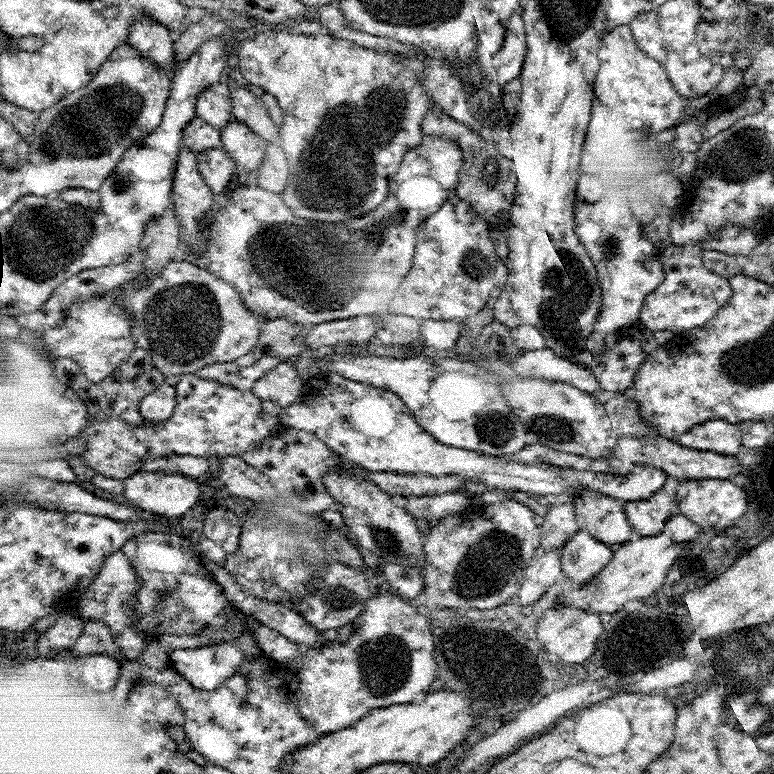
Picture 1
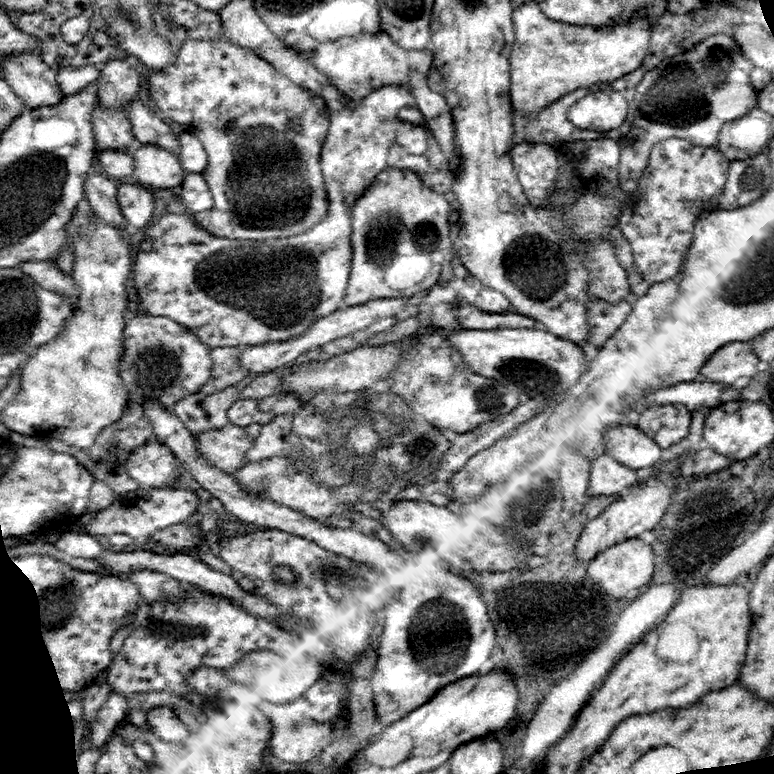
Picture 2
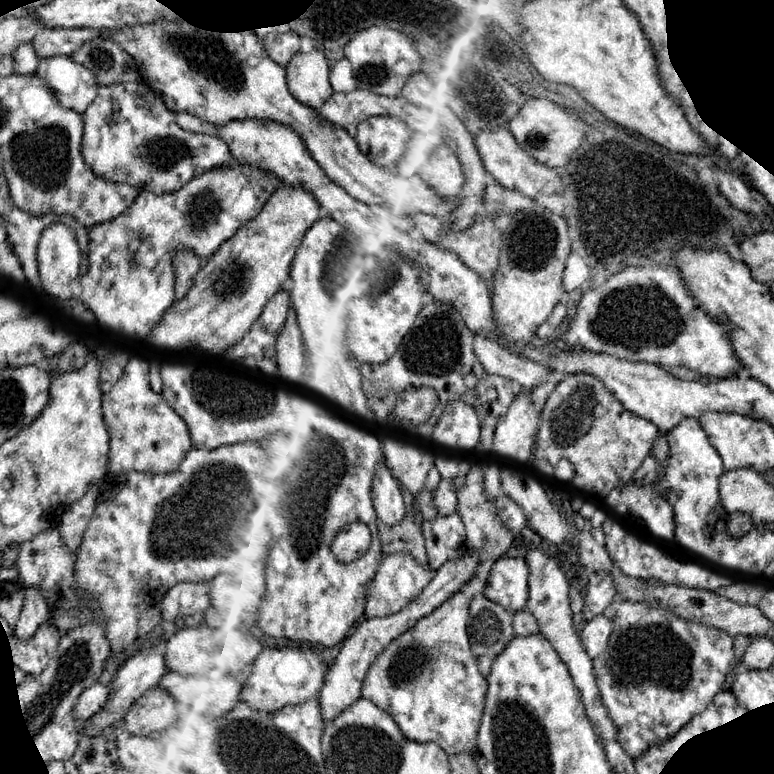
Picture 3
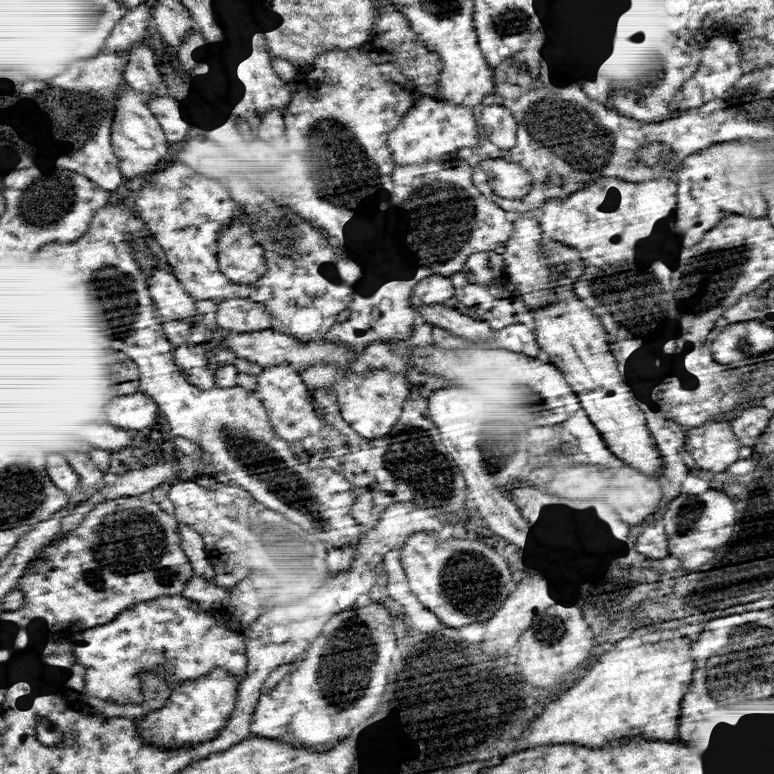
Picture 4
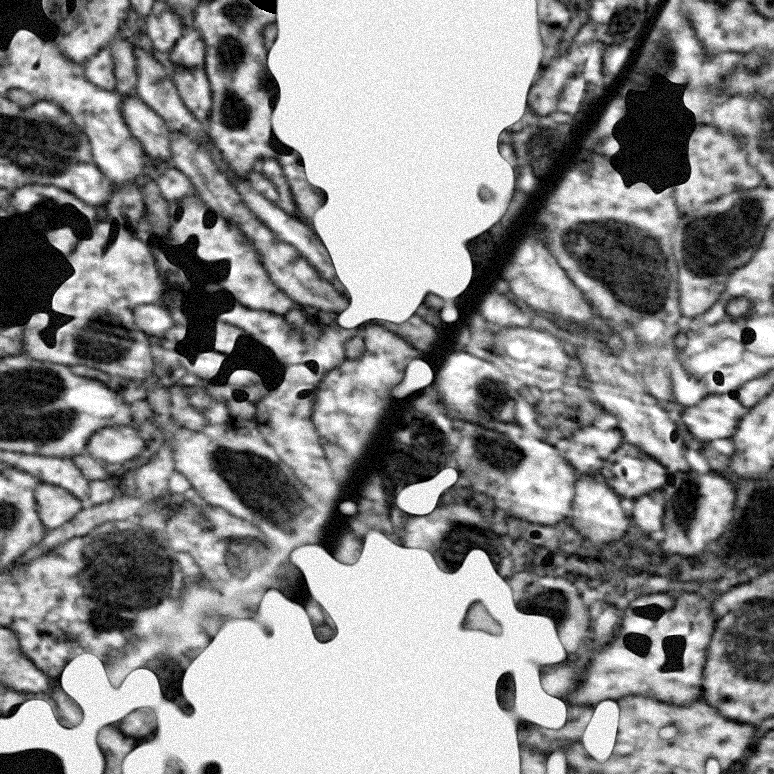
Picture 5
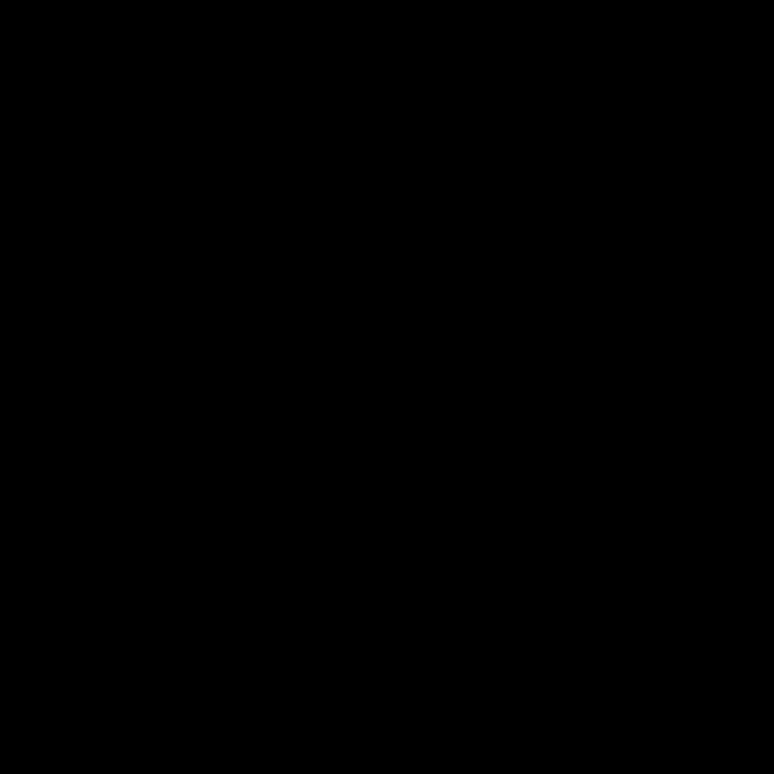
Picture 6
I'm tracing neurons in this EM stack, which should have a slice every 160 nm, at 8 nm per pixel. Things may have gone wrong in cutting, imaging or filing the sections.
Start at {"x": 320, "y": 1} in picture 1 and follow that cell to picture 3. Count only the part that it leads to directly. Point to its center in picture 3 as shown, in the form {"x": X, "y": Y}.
{"x": 7, "y": 598}

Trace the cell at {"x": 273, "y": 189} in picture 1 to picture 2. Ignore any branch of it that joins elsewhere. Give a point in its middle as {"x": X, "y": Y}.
{"x": 196, "y": 195}

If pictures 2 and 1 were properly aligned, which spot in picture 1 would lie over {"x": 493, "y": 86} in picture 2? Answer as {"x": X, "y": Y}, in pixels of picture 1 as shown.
{"x": 566, "y": 99}

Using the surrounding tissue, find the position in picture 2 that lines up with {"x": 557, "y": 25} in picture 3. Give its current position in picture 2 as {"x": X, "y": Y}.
{"x": 725, "y": 602}

